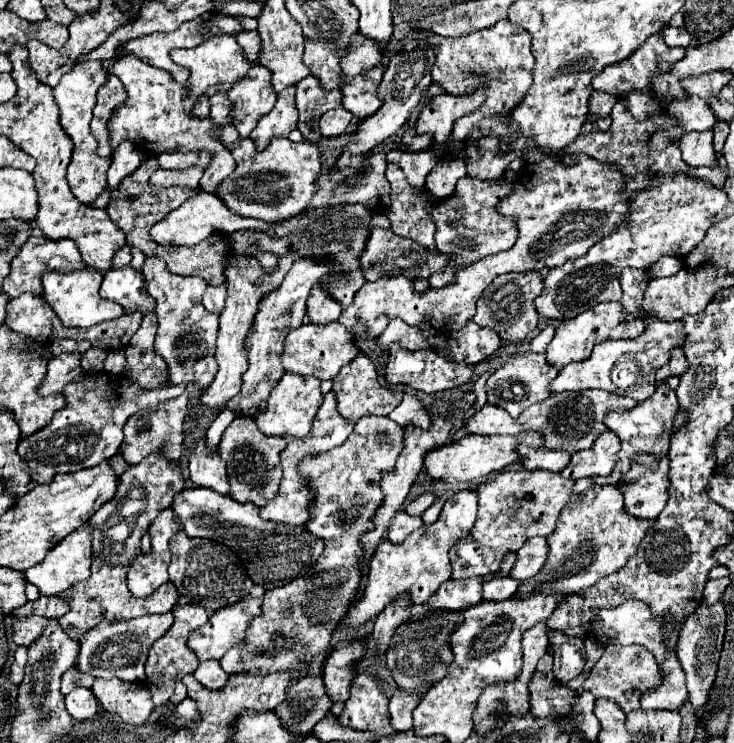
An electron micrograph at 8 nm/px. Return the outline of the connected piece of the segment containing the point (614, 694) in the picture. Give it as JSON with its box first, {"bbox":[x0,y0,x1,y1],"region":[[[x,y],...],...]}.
{"bbox":[584,645,662,713],"region":[[[608,645],[598,663],[592,667],[588,679],[584,681],[584,689],[590,689],[598,697],[606,697],[614,703],[620,703],[620,709],[630,713],[638,709],[640,693],[654,687],[654,683],[660,683],[660,677],[662,673],[654,663],[654,655],[650,655],[650,651],[646,651],[642,645]]]}

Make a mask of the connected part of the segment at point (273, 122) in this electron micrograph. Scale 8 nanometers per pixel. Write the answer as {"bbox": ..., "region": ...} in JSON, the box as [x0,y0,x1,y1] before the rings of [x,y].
{"bbox":[252,87,298,147],"region":[[[286,87],[286,91],[278,93],[274,109],[258,121],[258,127],[252,131],[252,139],[258,143],[258,147],[266,147],[266,143],[274,137],[288,137],[288,133],[296,129],[298,109],[294,95],[296,87]]]}

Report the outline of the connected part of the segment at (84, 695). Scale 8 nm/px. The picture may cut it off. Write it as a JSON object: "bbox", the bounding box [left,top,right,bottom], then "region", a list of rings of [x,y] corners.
{"bbox":[66,687,98,721],"region":[[[76,687],[66,695],[66,709],[74,719],[84,721],[84,719],[90,719],[96,715],[98,701],[94,699],[94,693],[90,689]]]}

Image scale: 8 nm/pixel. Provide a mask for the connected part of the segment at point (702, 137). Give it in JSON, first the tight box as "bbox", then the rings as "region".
{"bbox":[680,131,716,165],"region":[[[690,131],[680,141],[682,157],[688,161],[688,165],[716,165],[714,147],[712,147],[712,131]]]}

